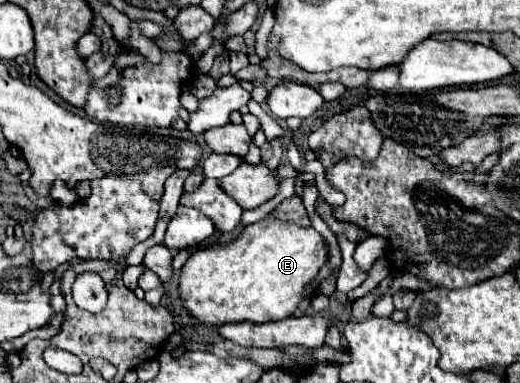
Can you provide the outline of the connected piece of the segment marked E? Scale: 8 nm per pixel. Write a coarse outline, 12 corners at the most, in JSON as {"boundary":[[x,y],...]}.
{"boundary":[[272,217],[180,273],[192,325],[290,317],[326,261]]}

